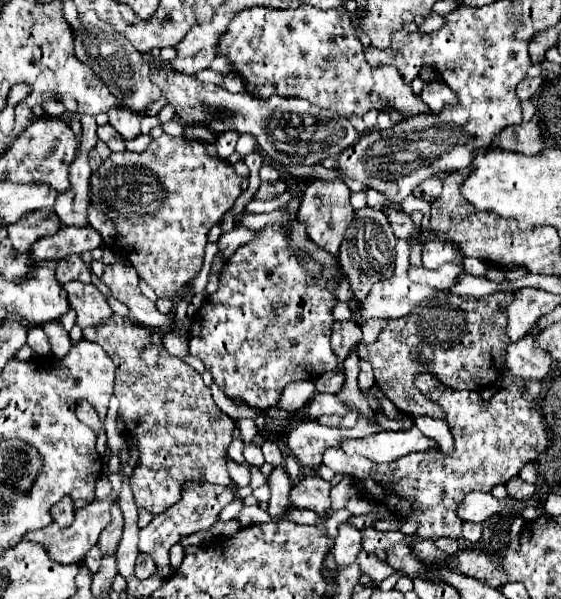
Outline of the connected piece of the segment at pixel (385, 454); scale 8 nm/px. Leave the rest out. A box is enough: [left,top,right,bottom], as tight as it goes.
[340,427,438,463]

